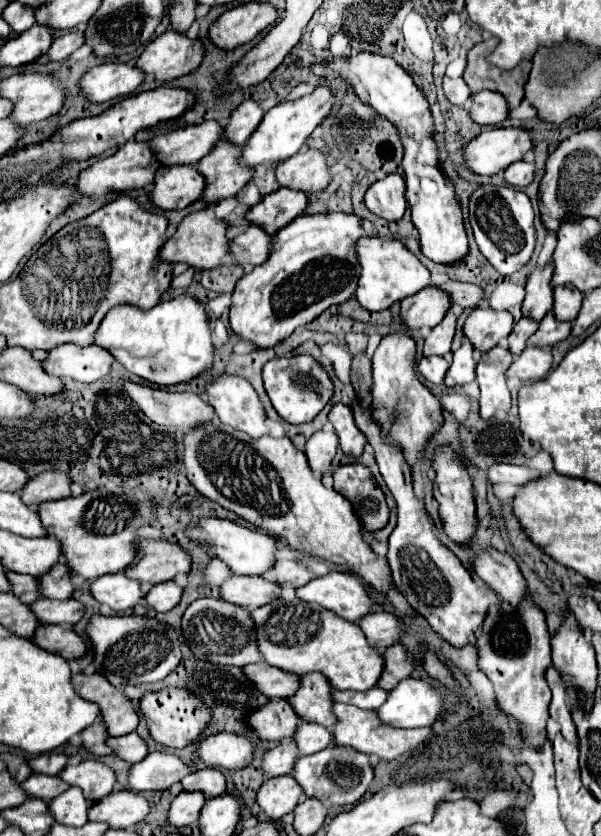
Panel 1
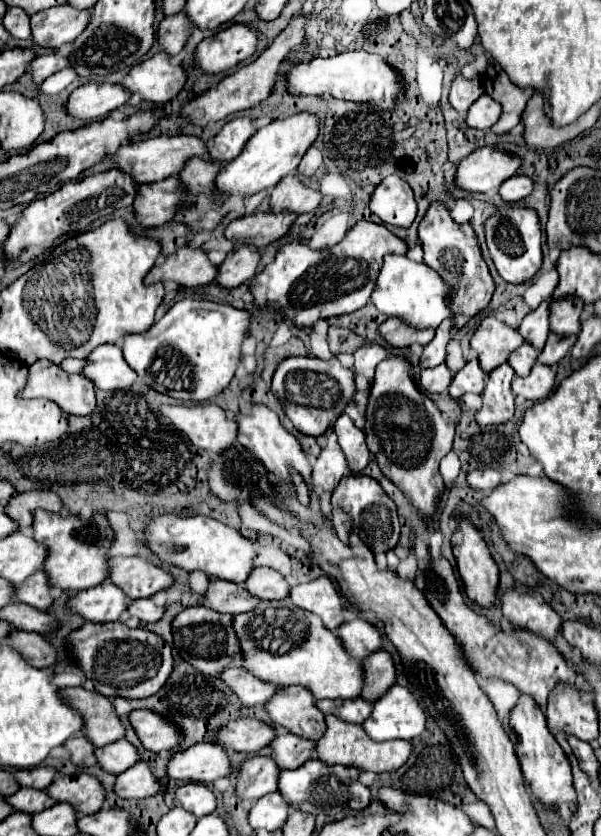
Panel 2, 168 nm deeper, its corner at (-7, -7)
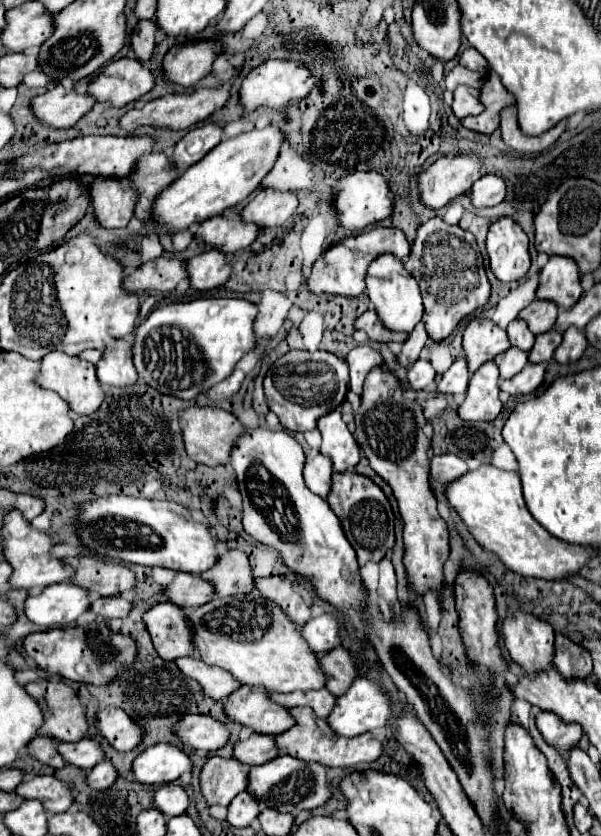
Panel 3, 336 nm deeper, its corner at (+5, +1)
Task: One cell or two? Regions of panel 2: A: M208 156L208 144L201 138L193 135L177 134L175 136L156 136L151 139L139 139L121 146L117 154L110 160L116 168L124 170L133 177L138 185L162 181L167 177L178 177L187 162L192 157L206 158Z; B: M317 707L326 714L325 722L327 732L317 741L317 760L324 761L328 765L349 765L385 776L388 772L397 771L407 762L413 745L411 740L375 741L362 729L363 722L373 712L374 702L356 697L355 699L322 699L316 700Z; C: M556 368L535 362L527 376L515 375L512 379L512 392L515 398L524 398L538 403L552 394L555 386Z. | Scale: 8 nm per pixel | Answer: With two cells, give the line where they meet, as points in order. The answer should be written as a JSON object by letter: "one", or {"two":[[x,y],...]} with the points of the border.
{"A":"one","B":{"two":[[326,714],[331,713],[345,720],[361,724]]},"C":"one"}

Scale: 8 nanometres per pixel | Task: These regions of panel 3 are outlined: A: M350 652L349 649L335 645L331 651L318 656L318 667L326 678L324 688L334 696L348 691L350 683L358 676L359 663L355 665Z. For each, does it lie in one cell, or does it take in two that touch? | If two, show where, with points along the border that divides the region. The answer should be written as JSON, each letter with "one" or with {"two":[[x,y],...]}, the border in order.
{"A":"one"}

